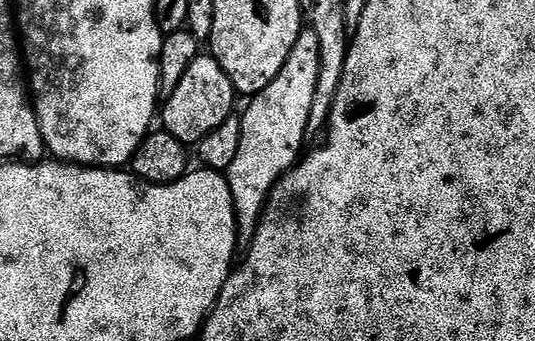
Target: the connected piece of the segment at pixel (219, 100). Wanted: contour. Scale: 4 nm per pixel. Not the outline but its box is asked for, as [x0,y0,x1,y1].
[159,55,235,147]

